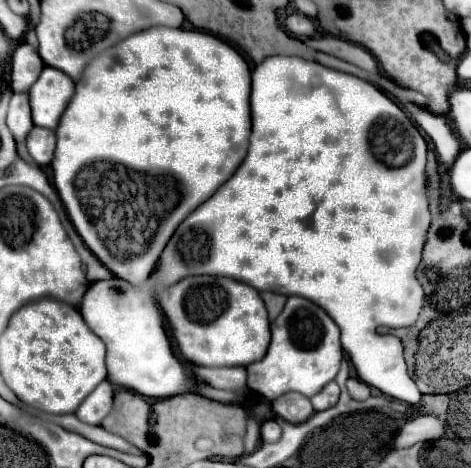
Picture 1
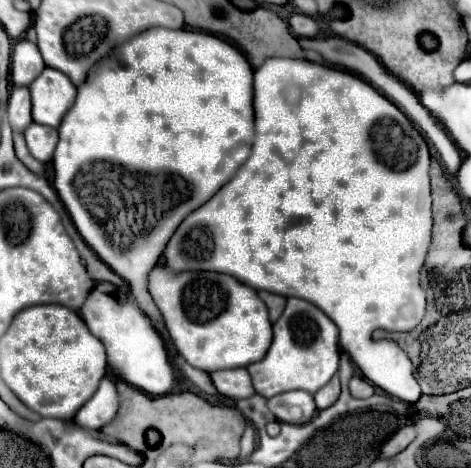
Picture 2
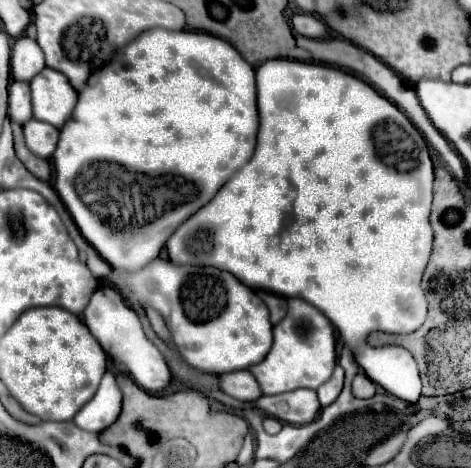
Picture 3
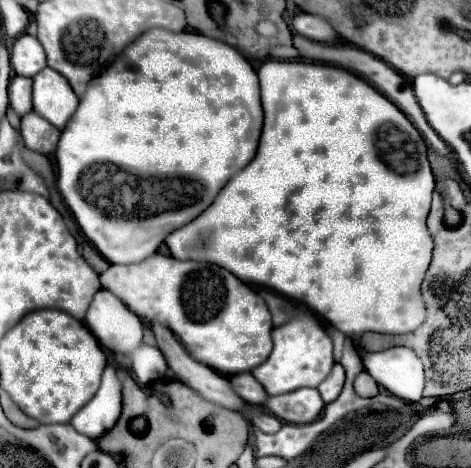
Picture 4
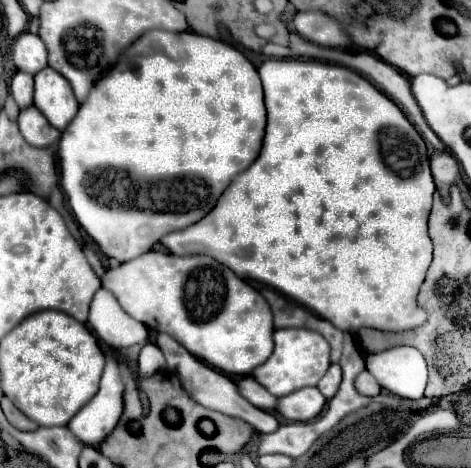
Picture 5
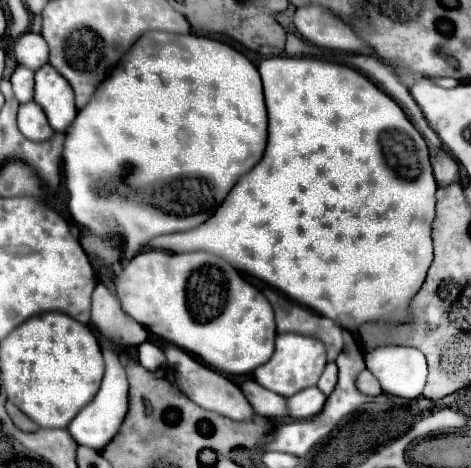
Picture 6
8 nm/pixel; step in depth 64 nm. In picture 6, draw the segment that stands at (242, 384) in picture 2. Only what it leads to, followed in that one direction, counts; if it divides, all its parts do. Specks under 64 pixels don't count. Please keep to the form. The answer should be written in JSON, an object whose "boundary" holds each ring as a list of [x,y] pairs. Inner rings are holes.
{"boundary":[[[246,380],[242,384],[242,392],[248,398],[248,402],[252,404],[256,414],[270,418],[270,420],[278,420],[278,418],[288,416],[288,400],[272,390],[262,388],[254,380]]]}

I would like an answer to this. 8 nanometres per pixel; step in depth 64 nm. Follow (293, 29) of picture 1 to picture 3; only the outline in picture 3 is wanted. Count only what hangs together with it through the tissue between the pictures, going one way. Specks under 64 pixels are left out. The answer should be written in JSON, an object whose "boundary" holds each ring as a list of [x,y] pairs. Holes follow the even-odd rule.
{"boundary":[[[314,14],[292,16],[292,28],[296,34],[308,36],[308,38],[326,38],[328,36],[326,24],[320,18],[316,18]]]}

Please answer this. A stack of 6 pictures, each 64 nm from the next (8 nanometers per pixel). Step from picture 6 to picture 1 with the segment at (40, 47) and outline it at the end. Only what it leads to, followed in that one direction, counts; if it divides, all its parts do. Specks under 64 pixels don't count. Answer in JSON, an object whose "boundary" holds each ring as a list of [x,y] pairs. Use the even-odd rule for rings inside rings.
{"boundary":[[[20,42],[12,54],[12,72],[10,72],[10,88],[12,92],[28,92],[28,88],[38,80],[44,62],[38,52],[28,44]]]}

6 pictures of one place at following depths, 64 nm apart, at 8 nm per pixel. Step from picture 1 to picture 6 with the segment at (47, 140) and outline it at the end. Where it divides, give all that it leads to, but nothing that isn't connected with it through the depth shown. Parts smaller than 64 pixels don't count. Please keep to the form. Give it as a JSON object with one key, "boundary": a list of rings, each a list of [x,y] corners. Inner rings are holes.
{"boundary":[[[34,100],[20,104],[18,128],[24,136],[28,136],[28,140],[48,140],[54,134],[48,120],[44,120],[44,110],[40,110]]]}

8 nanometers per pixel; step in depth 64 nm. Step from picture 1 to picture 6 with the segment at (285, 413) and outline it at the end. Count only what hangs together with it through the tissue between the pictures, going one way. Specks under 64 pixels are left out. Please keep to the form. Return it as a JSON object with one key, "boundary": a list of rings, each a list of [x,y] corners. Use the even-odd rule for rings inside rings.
{"boundary":[[[312,386],[312,388],[306,388],[302,392],[298,392],[296,396],[290,396],[288,398],[288,410],[290,410],[290,416],[292,418],[308,418],[308,416],[314,416],[316,412],[320,412],[320,408],[324,406],[324,400],[326,396],[320,392],[320,388]]]}

